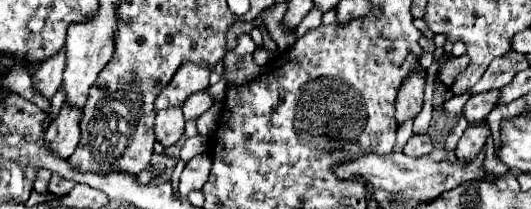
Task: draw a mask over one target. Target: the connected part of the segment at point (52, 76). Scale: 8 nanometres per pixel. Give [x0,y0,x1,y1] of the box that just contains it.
[34,48,66,98]

